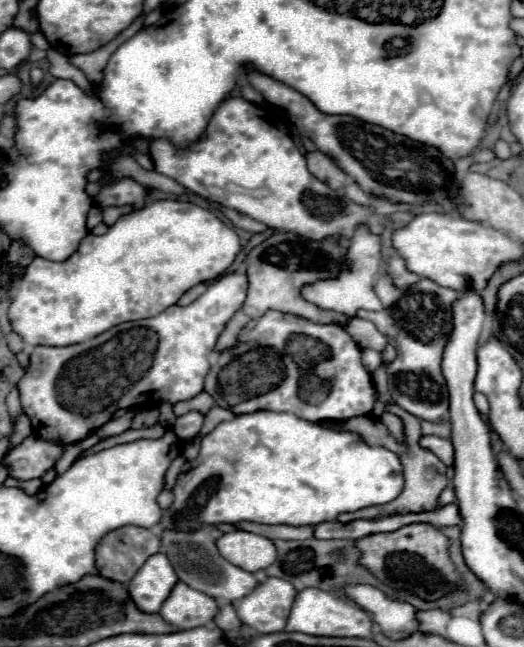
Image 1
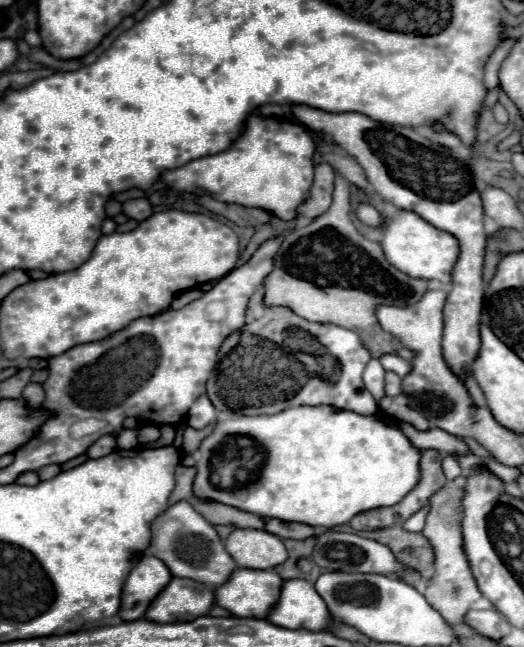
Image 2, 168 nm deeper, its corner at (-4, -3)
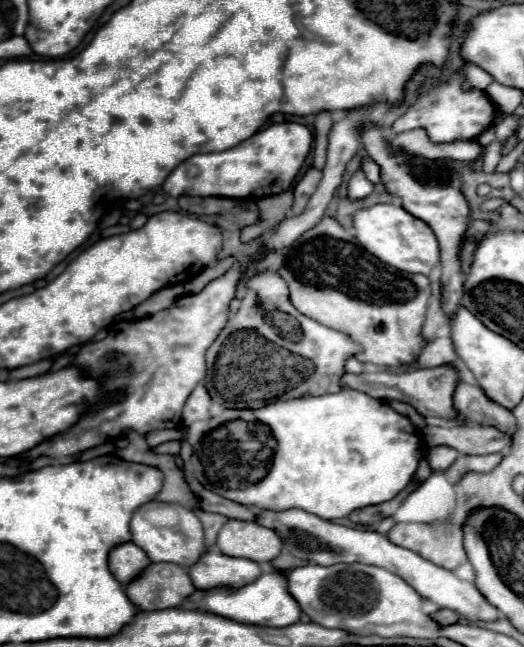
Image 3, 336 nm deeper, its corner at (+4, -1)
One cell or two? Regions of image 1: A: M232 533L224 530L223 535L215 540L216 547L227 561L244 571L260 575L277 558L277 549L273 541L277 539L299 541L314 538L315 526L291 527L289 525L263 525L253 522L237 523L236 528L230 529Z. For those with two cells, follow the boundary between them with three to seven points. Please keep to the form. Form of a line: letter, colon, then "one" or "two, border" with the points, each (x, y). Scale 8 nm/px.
A: two, border (235, 528), (261, 534), (272, 541)

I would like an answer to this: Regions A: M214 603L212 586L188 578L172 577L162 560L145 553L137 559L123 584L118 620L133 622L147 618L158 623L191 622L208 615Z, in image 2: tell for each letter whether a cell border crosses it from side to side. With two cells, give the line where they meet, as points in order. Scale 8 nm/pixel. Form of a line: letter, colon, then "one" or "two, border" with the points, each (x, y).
A: two, border (173, 577), (148, 603), (143, 617)

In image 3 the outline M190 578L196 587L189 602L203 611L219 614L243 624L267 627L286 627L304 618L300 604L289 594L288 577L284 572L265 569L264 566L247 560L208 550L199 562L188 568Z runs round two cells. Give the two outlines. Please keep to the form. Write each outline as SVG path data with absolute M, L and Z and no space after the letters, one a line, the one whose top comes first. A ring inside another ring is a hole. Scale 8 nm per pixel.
M208 550L199 562L188 568L196 590L206 592L215 588L243 588L255 582L265 570L264 566L247 560Z
M265 569L255 582L243 588L215 588L206 592L195 590L189 602L200 602L194 605L203 611L219 614L243 624L286 627L301 622L304 618L300 604L296 602L292 594L289 594L288 577L284 575L284 572L270 569Z

